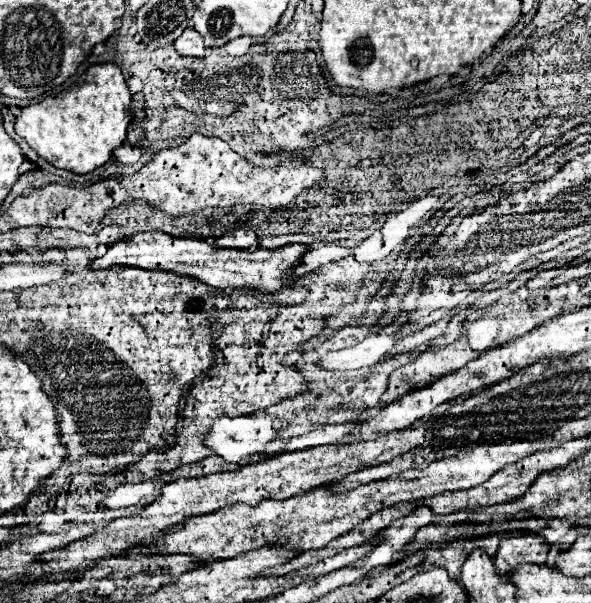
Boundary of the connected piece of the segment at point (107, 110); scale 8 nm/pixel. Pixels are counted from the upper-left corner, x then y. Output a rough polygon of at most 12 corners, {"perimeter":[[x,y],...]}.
{"perimeter":[[94,64],[22,108],[16,134],[52,166],[86,174],[126,140],[132,94]]}

